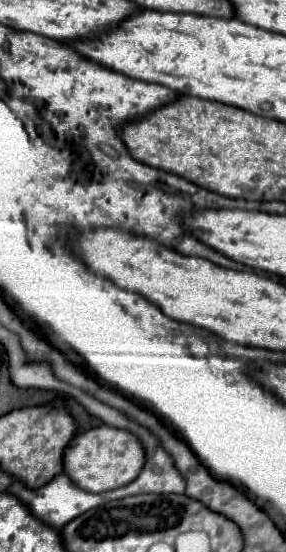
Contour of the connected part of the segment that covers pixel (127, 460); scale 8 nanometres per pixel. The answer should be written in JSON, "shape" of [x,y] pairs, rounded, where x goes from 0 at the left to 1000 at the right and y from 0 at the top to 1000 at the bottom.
{"shape":[[[388,772],[318,775],[290,786],[255,790],[220,819],[227,859],[248,866],[262,880],[325,895],[402,888],[416,880],[451,877],[458,870],[479,866],[500,837],[507,837],[507,819],[493,812],[493,801],[458,783]]]}

